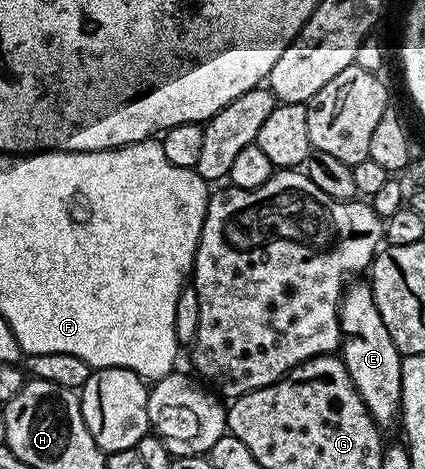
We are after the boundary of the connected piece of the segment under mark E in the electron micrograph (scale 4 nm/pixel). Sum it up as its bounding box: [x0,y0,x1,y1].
[338,283,404,426]

